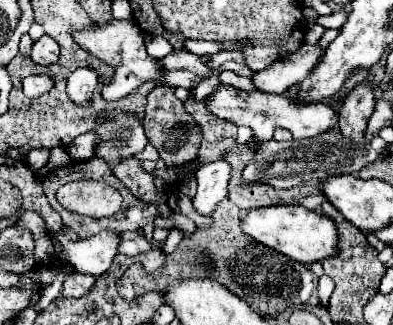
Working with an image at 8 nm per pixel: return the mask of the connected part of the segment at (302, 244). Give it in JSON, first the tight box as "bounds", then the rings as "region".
{"bounds":[241,205,339,263],"region":[[[275,205],[275,207],[259,207],[243,213],[241,229],[245,235],[253,237],[257,243],[267,245],[299,263],[315,263],[339,253],[337,249],[337,225],[323,213],[303,209],[299,205]]]}

